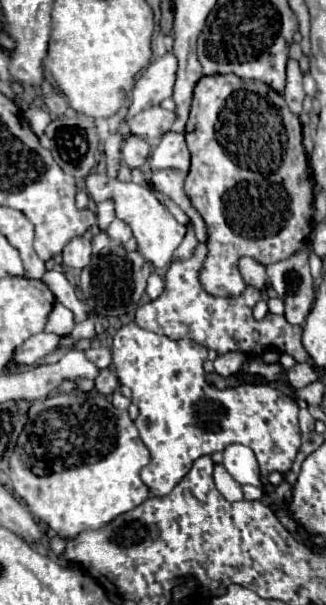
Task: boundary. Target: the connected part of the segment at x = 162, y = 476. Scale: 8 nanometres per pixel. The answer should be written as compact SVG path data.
M135 322L121 326L113 338L113 372L119 382L131 388L131 402L137 404L139 416L135 426L141 440L151 452L151 462L141 470L141 480L147 484L153 496L169 494L177 482L181 482L191 470L193 462L205 454L223 450L225 446L239 442L249 446L259 458L261 474L267 478L271 472L287 474L295 454L301 446L301 432L297 422L297 404L293 398L271 388L269 384L241 384L235 388L219 390L205 382L203 362L207 348L191 340L169 340L167 336L139 328Z

